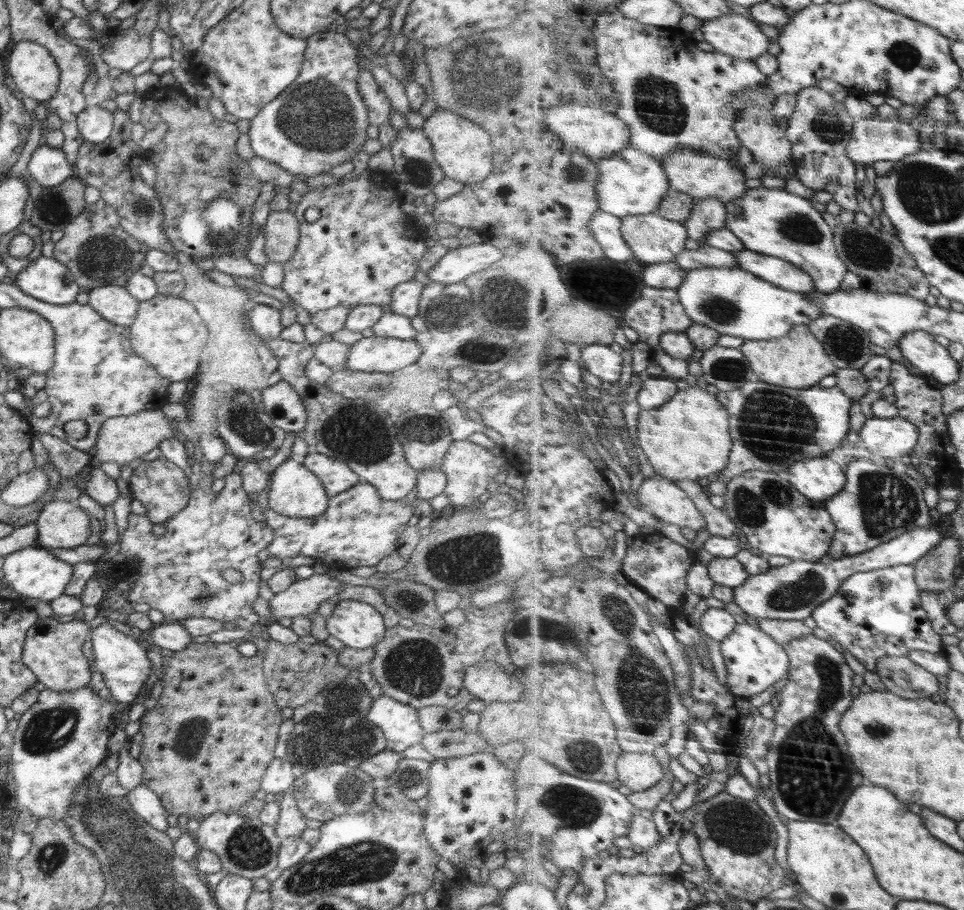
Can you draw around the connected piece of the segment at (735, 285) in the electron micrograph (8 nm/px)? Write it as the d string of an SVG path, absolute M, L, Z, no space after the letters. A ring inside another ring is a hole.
M704 267L688 271L686 282L678 293L696 324L745 341L782 338L794 327L810 326L814 320L826 315L821 304L815 298L808 298L808 294L782 288L740 267Z

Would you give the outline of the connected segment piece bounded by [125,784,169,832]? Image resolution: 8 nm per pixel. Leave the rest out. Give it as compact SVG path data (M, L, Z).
M140 784L134 790L128 791L125 797L132 810L150 826L162 832L166 831L169 826L166 821L169 812L166 812L160 797L152 789Z

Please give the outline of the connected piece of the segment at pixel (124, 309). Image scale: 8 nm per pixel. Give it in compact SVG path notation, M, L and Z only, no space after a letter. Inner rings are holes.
M102 286L90 289L88 304L108 322L132 326L139 307L139 300L124 287Z

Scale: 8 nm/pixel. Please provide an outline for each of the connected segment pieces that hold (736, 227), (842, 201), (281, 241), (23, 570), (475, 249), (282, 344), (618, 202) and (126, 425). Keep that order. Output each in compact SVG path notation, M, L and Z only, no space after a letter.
M760 187L750 189L744 198L734 200L727 205L728 208L728 228L736 233L746 245L746 248L761 252L770 256L778 256L784 260L789 260L792 264L803 268L808 275L814 277L816 287L821 292L834 294L842 288L842 282L848 274L849 266L842 260L838 247L835 243L834 227L824 220L824 214L814 206L813 202L804 196L798 196L785 189L770 189Z
M819 85L806 88L798 93L796 112L789 118L787 138L792 142L797 178L811 189L832 193L835 202L843 210L861 211L856 187L856 162L848 157L848 144L854 138L854 118L842 101L834 99Z
M270 212L265 224L265 249L268 261L273 263L288 262L295 255L299 241L300 223L295 214L284 212Z
M26 547L7 554L1 568L4 572L3 580L12 587L14 592L28 598L38 598L50 602L63 595L65 586L72 576L72 564L58 560L46 548Z
M485 242L450 249L430 268L428 279L440 285L463 283L468 276L481 272L500 260L504 252L505 250Z
M280 336L261 339L277 358L277 370L282 380L292 385L306 407L309 419L302 430L302 438L310 446L308 452L320 453L346 463L362 482L377 488L384 500L404 500L406 494L416 488L417 470L408 464L402 446L396 442L394 434L390 434L392 422L388 413L366 399L348 399L310 380L305 375L305 368L308 361L313 359L315 344L306 340L294 342Z
M633 145L624 148L616 156L608 159L598 159L602 180L600 180L600 209L610 212L622 219L628 216L644 216L658 213L660 204L672 189L664 162L650 156Z
M160 408L156 410L144 410L135 412L131 416L113 417L99 429L96 444L93 446L91 455L91 466L100 468L103 462L117 462L120 465L128 464L136 458L142 458L144 454L158 448L162 440L174 438L168 418Z

